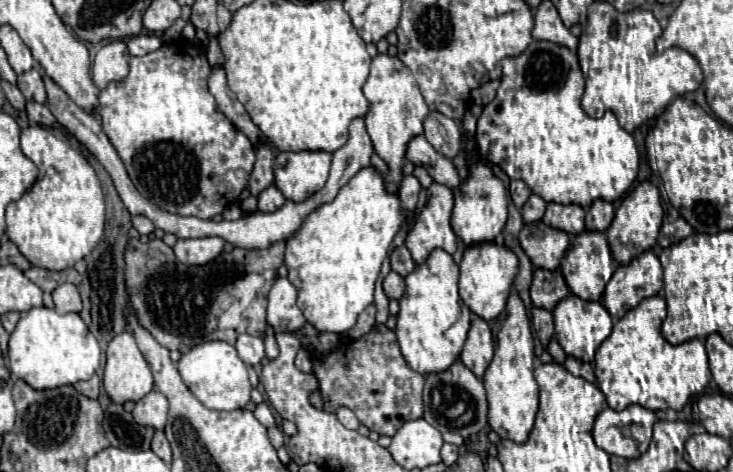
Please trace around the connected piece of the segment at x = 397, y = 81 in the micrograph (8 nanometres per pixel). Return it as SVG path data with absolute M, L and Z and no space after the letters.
M378 54L372 60L370 76L364 84L364 94L370 102L370 110L364 116L366 130L372 138L376 154L390 166L390 172L386 174L386 178L394 182L394 178L402 178L402 162L404 162L404 154L410 138L422 134L422 122L428 114L428 106L420 94L420 88L410 68L404 66L398 56L388 56L388 54Z

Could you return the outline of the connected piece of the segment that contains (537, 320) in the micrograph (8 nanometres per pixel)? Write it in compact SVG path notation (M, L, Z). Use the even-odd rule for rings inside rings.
M532 308L532 326L542 342L542 346L548 346L548 340L554 334L554 320L552 320L552 312L544 310L544 308Z

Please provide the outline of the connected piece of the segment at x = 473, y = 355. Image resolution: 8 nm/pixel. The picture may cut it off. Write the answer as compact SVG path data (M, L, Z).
M474 316L472 324L470 324L470 330L468 330L468 338L466 338L462 354L460 354L460 360L478 378L482 378L486 366L490 364L492 354L494 354L494 340L492 340L490 326L484 318Z

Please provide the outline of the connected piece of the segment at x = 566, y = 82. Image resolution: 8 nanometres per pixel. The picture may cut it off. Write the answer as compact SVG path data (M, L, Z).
M532 40L520 56L504 58L502 70L504 74L498 94L488 106L484 106L482 118L478 118L476 144L480 156L498 164L510 178L524 180L530 190L546 198L546 202L580 204L588 208L594 198L606 198L608 202L620 200L636 180L638 148L632 134L618 124L610 110L602 118L590 118L582 110L580 96L584 92L584 76L576 52L554 42Z

